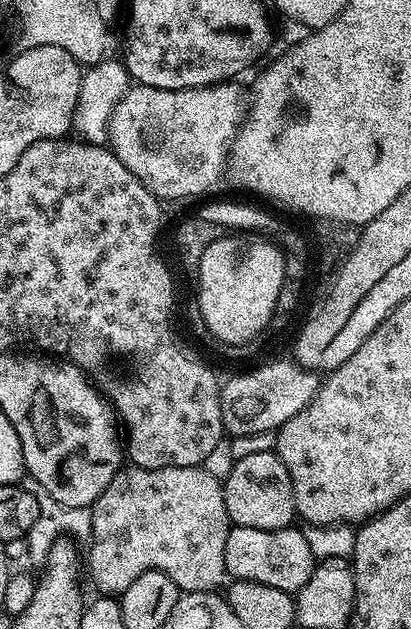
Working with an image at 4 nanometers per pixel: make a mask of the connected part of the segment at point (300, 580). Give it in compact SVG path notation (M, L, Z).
M233 526L226 537L226 569L233 580L245 579L262 585L274 585L274 589L300 591L318 562L306 545L303 530L295 526L283 527L277 531L246 529Z

